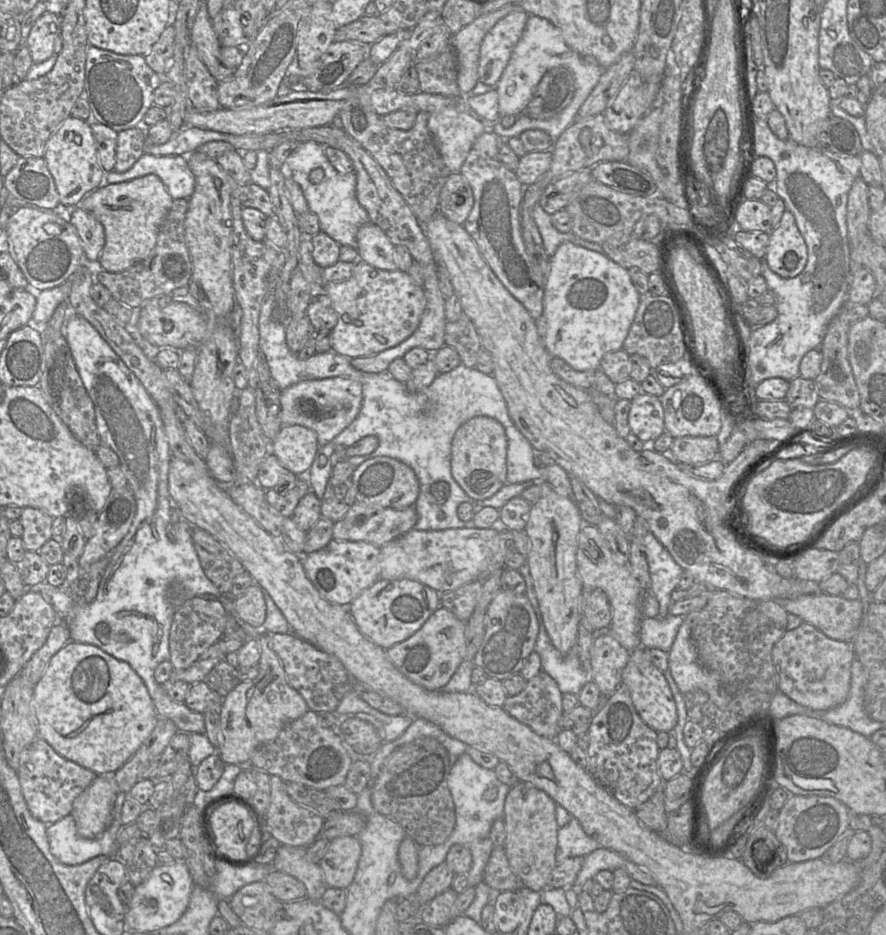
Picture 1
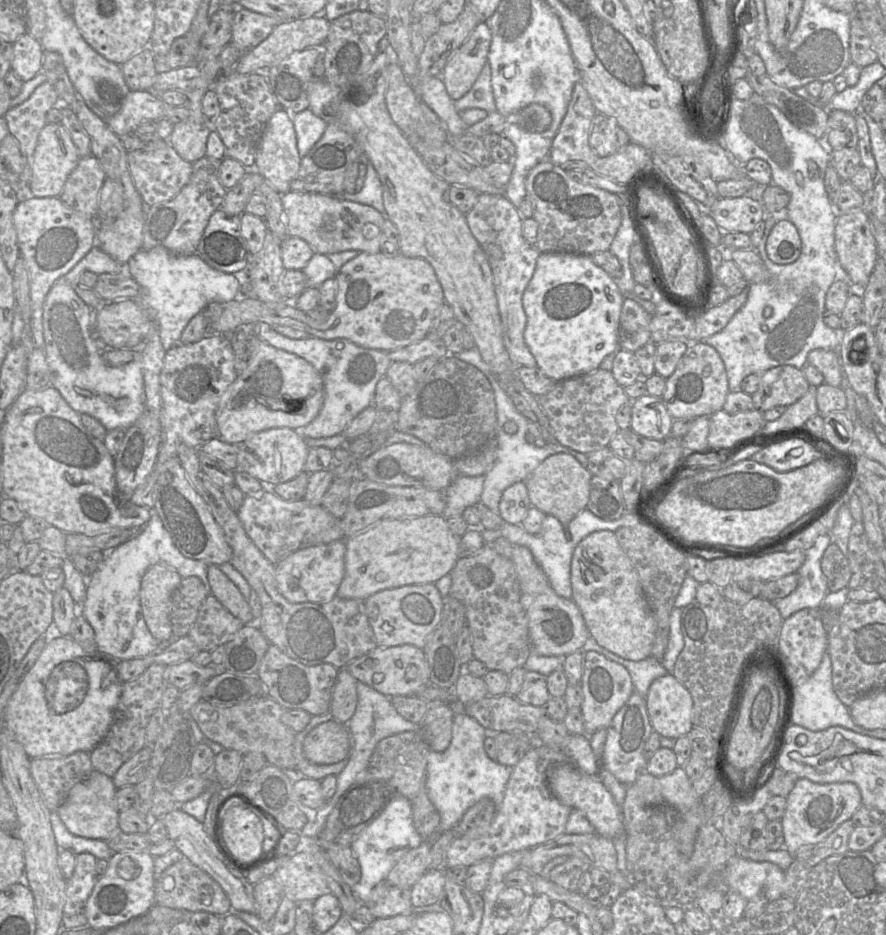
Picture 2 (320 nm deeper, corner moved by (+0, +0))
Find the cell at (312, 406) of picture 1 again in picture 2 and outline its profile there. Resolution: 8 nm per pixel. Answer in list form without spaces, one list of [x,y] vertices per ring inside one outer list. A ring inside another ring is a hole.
[[[259,339],[248,366],[221,398],[217,412],[218,437],[226,443],[239,444],[263,430],[305,427],[319,414],[323,400],[322,377],[309,362]]]

